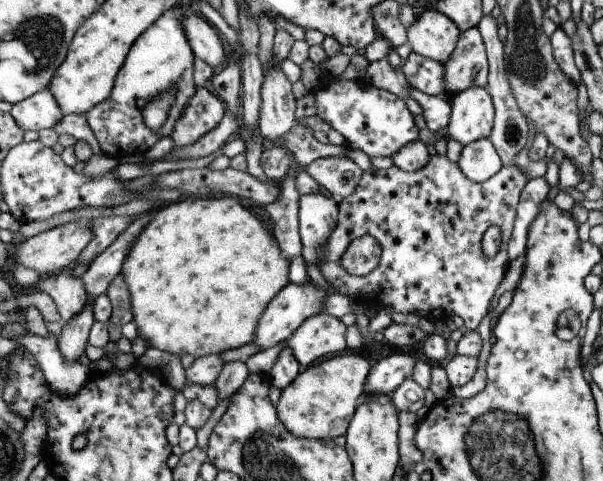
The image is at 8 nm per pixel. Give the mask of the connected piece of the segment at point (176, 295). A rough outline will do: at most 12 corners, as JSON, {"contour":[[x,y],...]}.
{"contour":[[236,197],[174,201],[123,266],[138,337],[252,342],[289,280]]}

